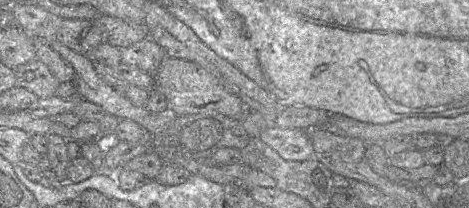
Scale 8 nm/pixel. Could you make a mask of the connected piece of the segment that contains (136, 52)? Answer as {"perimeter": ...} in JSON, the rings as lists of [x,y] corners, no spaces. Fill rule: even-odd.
{"perimeter":[[[150,37],[131,46],[121,48],[121,63],[130,64],[153,74],[165,58],[165,51]]]}

